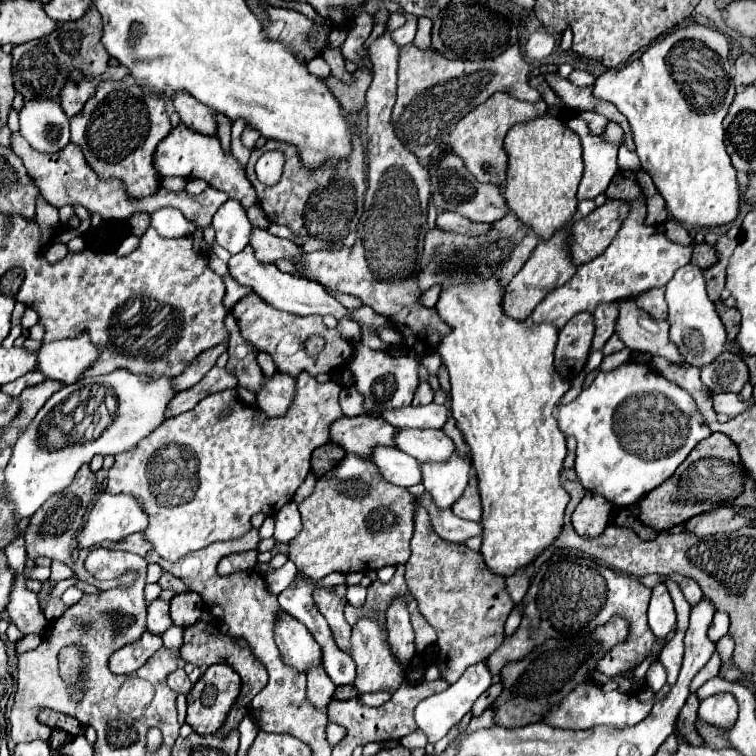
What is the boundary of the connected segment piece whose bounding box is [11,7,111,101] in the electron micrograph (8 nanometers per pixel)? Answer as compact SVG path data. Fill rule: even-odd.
M91 7L85 11L85 15L79 21L63 23L59 29L49 33L47 37L33 39L29 43L13 47L13 81L15 89L23 95L25 101L31 99L55 99L59 97L59 91L63 89L69 73L73 69L83 71L85 77L101 77L107 71L109 53L101 45L101 15Z

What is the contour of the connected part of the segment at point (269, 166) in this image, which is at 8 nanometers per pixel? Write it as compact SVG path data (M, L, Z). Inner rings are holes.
M269 151L257 161L257 175L261 182L267 186L273 186L281 179L285 165L285 155L281 151ZM271 173L271 175L267 175Z

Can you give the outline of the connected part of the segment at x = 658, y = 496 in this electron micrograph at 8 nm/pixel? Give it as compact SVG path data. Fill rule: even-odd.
M712 433L707 439L701 441L691 455L677 467L677 471L649 491L641 501L639 501L639 519L643 525L651 527L655 533L665 533L679 523L689 521L691 517L709 511L715 505L723 505L729 501L735 501L743 489L745 489L745 467L741 463L737 445L731 443L731 439L723 433ZM699 459L721 459L721 461L699 461Z

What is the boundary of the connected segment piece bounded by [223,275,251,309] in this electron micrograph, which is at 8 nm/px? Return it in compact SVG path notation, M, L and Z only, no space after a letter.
M223 275L223 283L227 287L227 295L225 295L225 303L227 303L227 309L231 309L239 299L243 299L247 293L251 293L249 287L243 287L239 285L231 275Z

